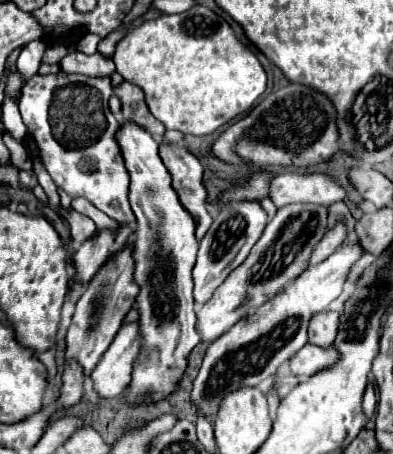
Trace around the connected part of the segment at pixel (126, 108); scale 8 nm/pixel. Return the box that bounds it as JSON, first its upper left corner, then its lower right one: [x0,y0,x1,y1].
[115,82,165,142]

